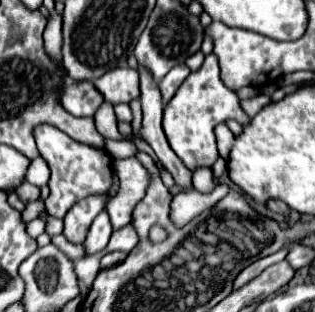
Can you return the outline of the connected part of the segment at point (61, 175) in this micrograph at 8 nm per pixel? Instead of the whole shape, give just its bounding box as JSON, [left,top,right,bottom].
[33,123,113,219]

